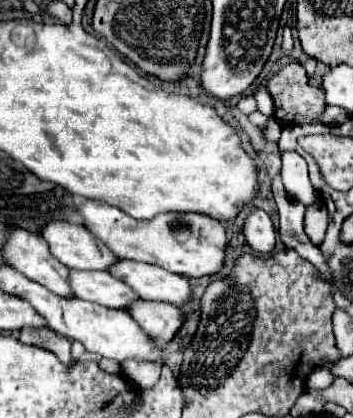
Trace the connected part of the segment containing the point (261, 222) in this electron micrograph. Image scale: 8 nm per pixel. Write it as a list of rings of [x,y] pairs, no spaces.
[[[254,210],[244,226],[244,234],[252,250],[260,254],[270,254],[276,246],[276,228],[264,210]]]

